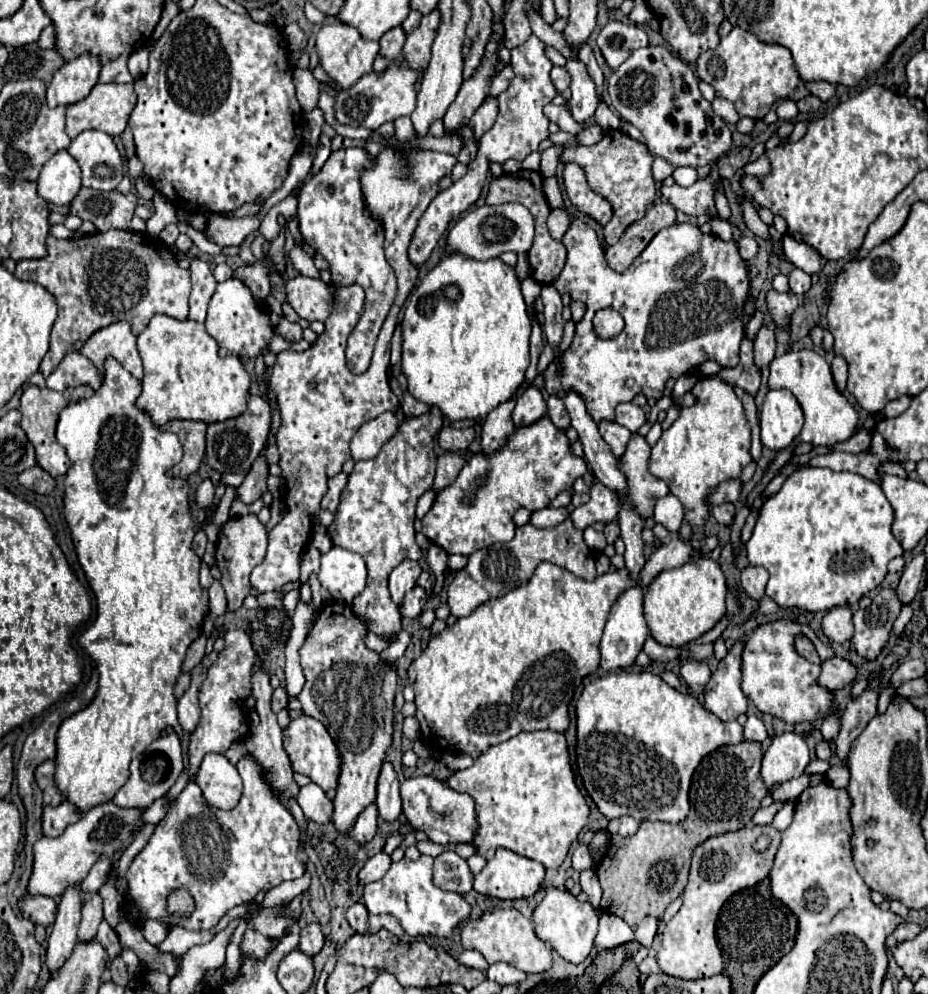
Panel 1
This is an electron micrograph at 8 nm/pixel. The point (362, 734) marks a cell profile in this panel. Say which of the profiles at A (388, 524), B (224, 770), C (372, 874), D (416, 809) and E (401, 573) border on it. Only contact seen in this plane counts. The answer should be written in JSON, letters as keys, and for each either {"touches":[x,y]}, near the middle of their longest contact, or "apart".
{"A":{"touches":[359,618]},"B":"apart","C":"apart","D":"apart","E":"apart"}

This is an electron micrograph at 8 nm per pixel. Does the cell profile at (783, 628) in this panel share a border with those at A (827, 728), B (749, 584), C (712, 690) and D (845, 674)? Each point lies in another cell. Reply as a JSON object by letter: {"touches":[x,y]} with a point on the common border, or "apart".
{"A":{"touches":[827,715]},"B":"apart","C":{"touches":[740,672]},"D":{"touches":[822,684]}}

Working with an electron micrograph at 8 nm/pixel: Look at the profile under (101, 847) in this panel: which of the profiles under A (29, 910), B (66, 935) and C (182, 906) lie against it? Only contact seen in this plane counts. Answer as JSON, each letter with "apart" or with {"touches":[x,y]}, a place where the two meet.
{"A":{"touches":[40,894]},"B":{"touches":[68,888]},"C":"apart"}

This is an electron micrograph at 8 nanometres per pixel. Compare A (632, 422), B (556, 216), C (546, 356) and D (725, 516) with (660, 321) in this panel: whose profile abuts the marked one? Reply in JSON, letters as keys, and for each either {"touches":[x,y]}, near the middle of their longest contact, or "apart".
{"A":{"touches":[617,405]},"B":{"touches":[567,229]},"C":{"touches":[548,365]},"D":"apart"}

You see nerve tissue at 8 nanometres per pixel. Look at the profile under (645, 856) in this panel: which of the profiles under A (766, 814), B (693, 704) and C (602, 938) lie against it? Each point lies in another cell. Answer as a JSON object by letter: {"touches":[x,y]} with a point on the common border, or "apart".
{"A":{"touches":[754,814]},"B":{"touches":[689,787]},"C":{"touches":[620,917]}}

